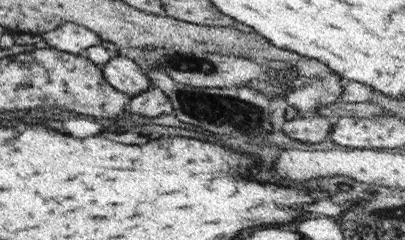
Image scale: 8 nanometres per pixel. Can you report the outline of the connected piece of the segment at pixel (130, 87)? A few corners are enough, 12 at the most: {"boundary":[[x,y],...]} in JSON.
{"boundary":[[116,55],[100,66],[123,94],[139,94],[149,79],[133,61]]}

